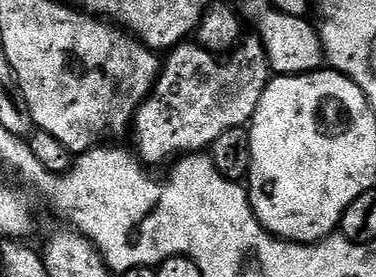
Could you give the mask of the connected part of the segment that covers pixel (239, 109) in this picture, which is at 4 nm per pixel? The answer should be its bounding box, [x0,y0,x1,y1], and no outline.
[132,34,272,166]

